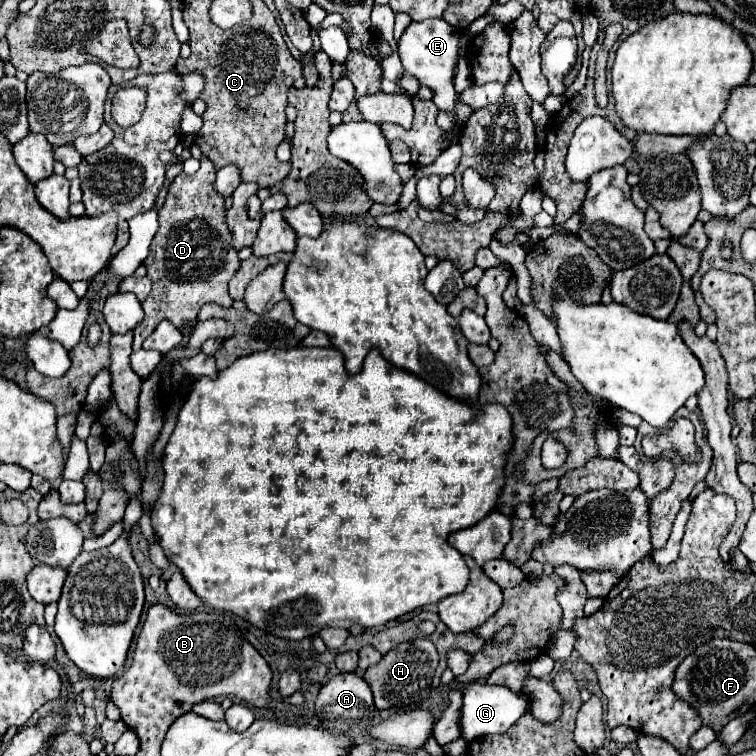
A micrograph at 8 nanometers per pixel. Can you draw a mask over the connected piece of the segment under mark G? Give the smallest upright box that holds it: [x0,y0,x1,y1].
[460,682,528,740]

